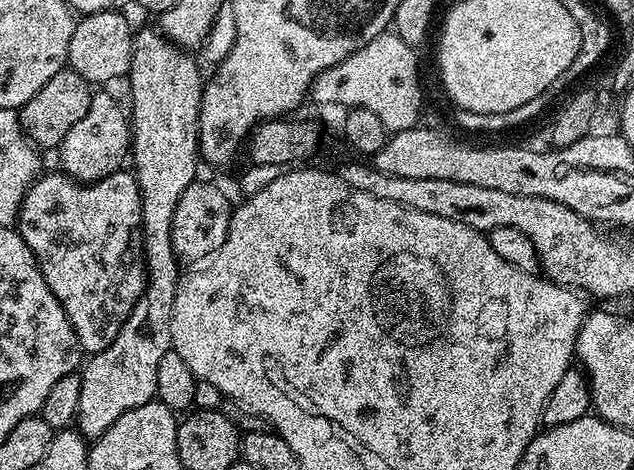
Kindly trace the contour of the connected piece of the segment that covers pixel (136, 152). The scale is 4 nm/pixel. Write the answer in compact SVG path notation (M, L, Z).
M158 29L143 30L134 35L135 43L133 44L133 56L131 57L131 68L129 71L129 83L131 82L131 106L129 105L129 121L131 123L131 149L129 151L130 161L135 161L133 165L133 173L139 191L141 192L141 216L143 217L143 269L145 271L145 281L143 291L137 300L137 304L133 308L133 312L129 312L129 316L125 320L125 324L121 324L121 328L117 332L117 336L108 344L101 352L90 355L82 363L79 379L81 380L81 404L77 404L77 416L74 425L77 427L84 439L94 440L101 437L108 428L113 424L113 420L117 420L117 416L125 416L125 412L129 412L129 408L141 408L141 404L152 401L157 392L157 364L161 361L161 356L165 356L165 352L171 350L171 317L173 316L173 300L177 296L177 284L181 273L181 263L179 257L173 252L173 244L171 243L171 233L173 232L173 212L177 208L177 200L181 200L181 192L185 192L185 188L189 188L189 184L196 181L197 174L195 169L201 166L199 157L199 109L201 108L201 100L203 99L203 88L205 85L204 75L199 75L199 66L194 62L192 55L184 50L182 46L176 46L170 42L168 38L164 38Z

